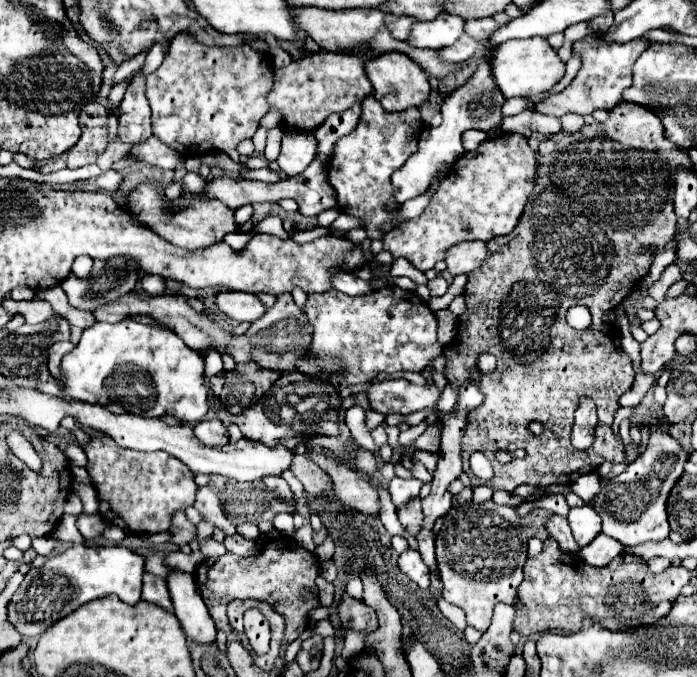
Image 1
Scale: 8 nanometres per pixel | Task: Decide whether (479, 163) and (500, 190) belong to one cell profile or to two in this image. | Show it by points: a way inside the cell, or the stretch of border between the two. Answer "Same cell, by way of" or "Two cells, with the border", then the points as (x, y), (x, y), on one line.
Same cell, by way of (499, 172)

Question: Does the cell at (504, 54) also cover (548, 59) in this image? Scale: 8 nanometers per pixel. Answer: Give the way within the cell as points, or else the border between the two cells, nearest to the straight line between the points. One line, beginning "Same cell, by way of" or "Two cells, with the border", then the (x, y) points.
Same cell, by way of (526, 63)

